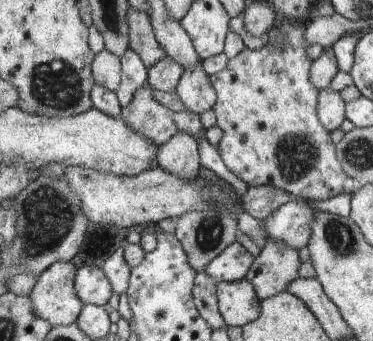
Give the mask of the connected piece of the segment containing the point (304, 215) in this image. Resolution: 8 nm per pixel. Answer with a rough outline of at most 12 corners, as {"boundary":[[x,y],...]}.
{"boundary":[[305,200],[282,205],[266,217],[268,239],[299,251],[312,235],[320,211]]}

